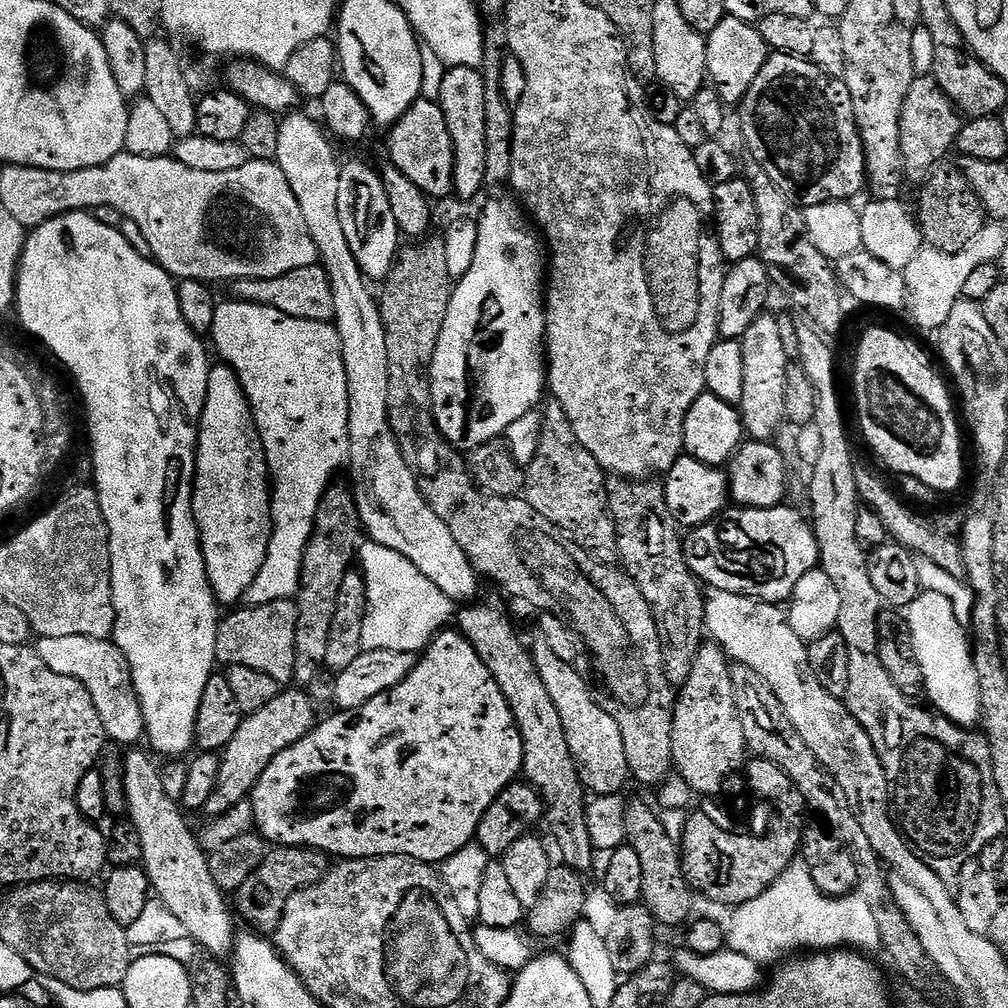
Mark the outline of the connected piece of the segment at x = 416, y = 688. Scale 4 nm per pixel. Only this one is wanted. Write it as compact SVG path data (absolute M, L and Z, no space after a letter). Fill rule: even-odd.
M445 630L424 649L422 655L417 659L414 670L405 680L398 686L394 686L390 690L386 690L382 694L378 694L378 698L370 698L370 702L366 702L366 706L361 708L350 708L347 710L333 711L333 716L329 720L321 719L313 728L310 734L306 734L306 738L302 738L298 742L294 742L294 746L290 746L286 750L282 750L282 754L278 754L278 758L274 758L274 762L270 762L270 766L266 766L266 770L262 774L262 778L258 778L258 782L254 786L250 803L252 806L252 818L255 827L258 829L259 835L265 840L276 846L291 846L293 848L319 848L321 852L331 854L336 858L363 858L365 856L408 856L411 860L420 860L423 864L431 864L439 866L444 861L449 860L454 854L458 854L458 850L462 850L466 845L473 843L476 839L476 831L478 830L478 822L482 822L482 814L486 814L486 810L490 810L490 802L494 802L494 798L498 798L498 794L502 794L502 790L508 787L521 775L524 763L522 762L522 738L518 726L514 722L514 714L510 710L510 706L506 702L506 698L502 694L502 690L498 690L498 682L494 682L494 678L490 674L490 670L486 670L486 666L482 662L482 658L478 658L478 654L474 650L474 646L470 646L468 639L462 635L459 630Z

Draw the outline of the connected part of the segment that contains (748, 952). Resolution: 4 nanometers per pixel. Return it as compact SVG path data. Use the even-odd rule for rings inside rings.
M803 858L793 860L792 865L784 871L771 886L758 898L750 898L750 902L737 904L731 909L732 917L726 921L726 946L746 958L754 958L762 966L775 965L783 961L795 948L800 950L840 950L847 946L852 950L868 950L864 948L880 948L880 935L874 913L866 898L858 894L851 896L828 896L810 878L810 866L806 866Z

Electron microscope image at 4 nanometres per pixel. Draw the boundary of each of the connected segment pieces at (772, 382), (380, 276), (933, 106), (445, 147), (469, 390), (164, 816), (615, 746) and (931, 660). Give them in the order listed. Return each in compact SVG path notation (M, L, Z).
M775 315L760 316L739 341L742 348L743 385L738 411L744 422L745 433L751 439L772 442L786 424L789 358Z
M360 160L354 161L353 164L345 163L341 167L338 182L338 218L342 218L346 242L350 242L350 250L365 277L372 282L387 280L401 247L402 233L398 222L394 222L390 198L386 196L384 182L377 169L375 172L370 165L363 164Z
M917 76L910 86L910 94L906 94L906 102L902 106L902 122L900 123L900 149L904 163L904 179L909 185L923 185L928 173L945 159L949 151L955 149L956 139L962 127L962 113L954 106L954 102L938 86L935 76Z
M423 98L416 100L387 132L387 159L398 170L402 170L402 174L406 174L406 178L410 178L418 190L436 202L443 196L453 195L454 142L450 138L450 126L446 126L446 114L442 114L437 101Z
M515 199L512 200L492 200L485 206L484 213L478 216L478 250L475 251L474 263L463 278L455 281L450 306L446 310L446 322L442 322L442 334L438 334L438 346L432 359L432 413L436 425L445 440L455 444L464 454L468 454L471 448L480 448L483 444L490 443L495 436L503 437L508 427L518 422L518 418L522 418L522 414L533 411L541 403L540 395L545 395L546 392L546 252L542 247L541 237L530 223L525 209Z
M140 750L129 751L124 758L124 792L128 800L127 815L138 830L138 838L142 838L142 867L152 883L155 899L162 901L186 926L188 938L207 955L231 957L234 947L234 912L229 901L228 904L224 901L227 900L225 893L220 891L218 882L214 882L214 874L210 874L209 853L200 847L197 833L188 829L181 805L171 800L166 790L162 790L160 768L151 760L153 757L147 751L136 751Z
M543 638L536 640L530 648L542 683L550 693L554 706L562 718L562 730L566 730L566 742L570 742L570 754L580 771L580 780L593 797L615 796L623 793L630 784L630 773L626 762L626 746L622 742L621 721L615 720L602 705L596 701L590 685L584 681L579 667L562 662Z
M921 591L920 596L914 598L912 605L906 609L906 615L914 654L922 665L924 690L926 700L929 700L927 703L939 715L953 720L962 728L971 729L979 725L982 720L982 698L974 648L966 628L964 633L964 628L960 625L961 617L952 600L937 592Z

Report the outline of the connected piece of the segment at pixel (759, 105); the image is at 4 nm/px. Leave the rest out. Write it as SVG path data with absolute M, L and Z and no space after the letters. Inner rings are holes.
M772 52L767 62L762 66L762 70L758 70L758 78L754 78L754 82L750 86L750 90L744 95L738 111L740 111L740 128L744 131L745 142L748 143L749 153L747 155L756 160L758 166L762 166L762 170L766 170L766 174L770 174L770 178L774 178L774 182L778 182L780 189L787 196L792 197L797 204L804 208L809 208L810 206L825 204L831 200L848 202L856 198L852 196L858 195L863 188L866 188L868 167L864 161L864 143L854 118L854 106L850 98L850 90L844 85L843 79L833 78L829 73L820 69L818 65L812 63L811 59L782 54L781 52Z

